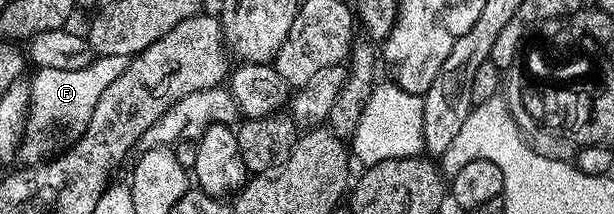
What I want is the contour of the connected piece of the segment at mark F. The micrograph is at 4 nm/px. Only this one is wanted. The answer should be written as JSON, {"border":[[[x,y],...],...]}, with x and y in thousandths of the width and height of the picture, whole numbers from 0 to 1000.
{"border":[[[207,257],[160,262],[135,322],[111,332],[104,322],[62,318],[47,379],[47,509],[39,584],[37,654],[28,696],[26,757],[37,780],[62,771],[83,687],[77,603],[88,575],[116,575],[140,589],[151,537],[158,477],[178,393],[213,308]]]}

